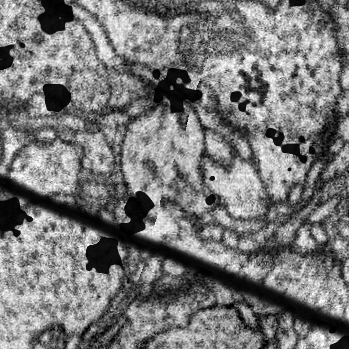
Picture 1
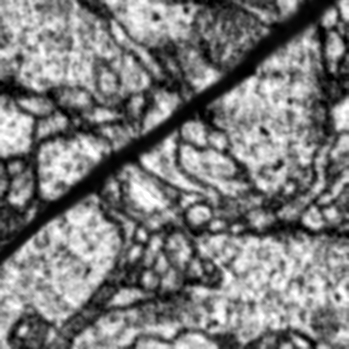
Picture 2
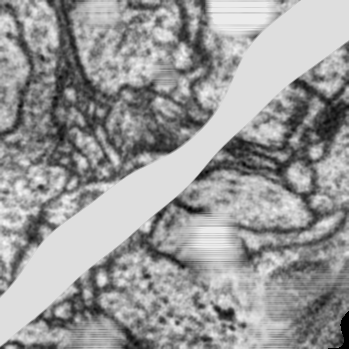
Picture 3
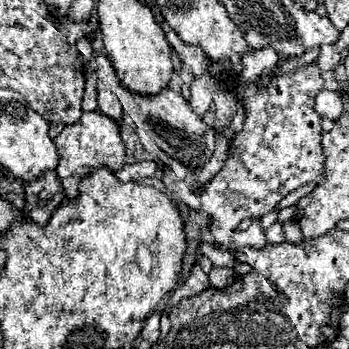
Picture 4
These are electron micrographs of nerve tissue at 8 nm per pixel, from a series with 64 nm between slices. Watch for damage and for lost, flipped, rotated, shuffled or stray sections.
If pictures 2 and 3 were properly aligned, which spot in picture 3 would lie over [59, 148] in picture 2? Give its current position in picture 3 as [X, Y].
[290, 102]

